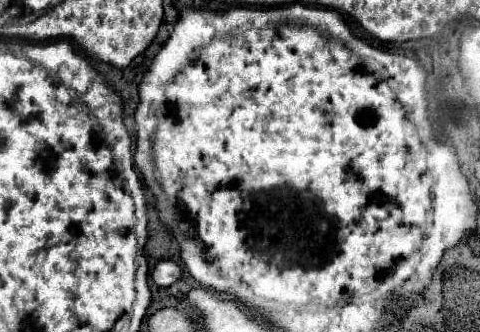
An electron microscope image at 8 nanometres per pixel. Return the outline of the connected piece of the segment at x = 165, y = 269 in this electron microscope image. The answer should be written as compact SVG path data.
M165 259L165 261L159 261L159 263L155 265L153 281L155 281L159 287L169 287L169 285L173 285L179 277L181 277L181 267L179 267L175 261Z

